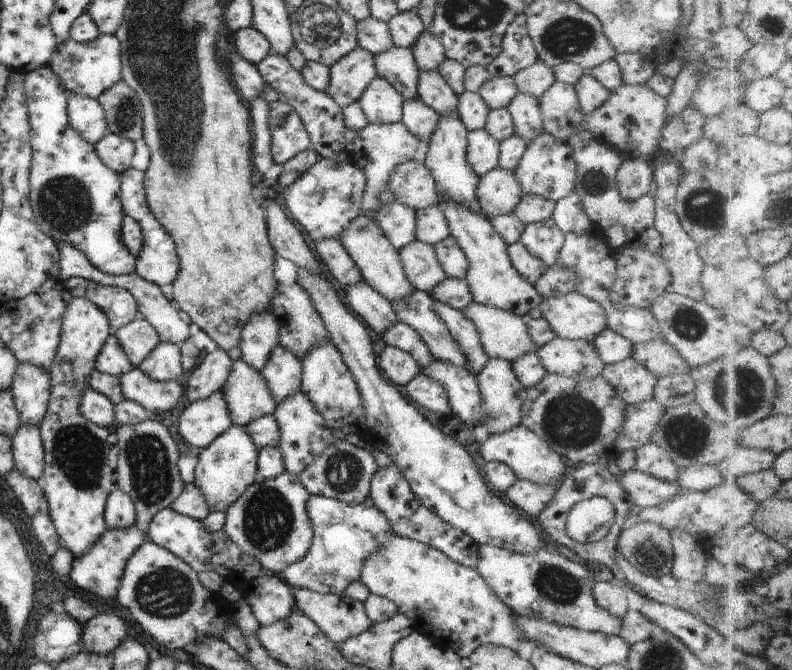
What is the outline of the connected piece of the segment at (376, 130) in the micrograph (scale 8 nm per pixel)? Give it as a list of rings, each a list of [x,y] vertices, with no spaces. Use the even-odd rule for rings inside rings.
[[[402,121],[378,125],[367,123],[361,130],[354,132],[349,160],[362,170],[366,180],[361,197],[361,215],[374,222],[374,210],[378,210],[381,204],[378,194],[387,187],[390,172],[398,164],[411,161],[413,158],[420,159],[421,147],[420,142],[403,126]]]

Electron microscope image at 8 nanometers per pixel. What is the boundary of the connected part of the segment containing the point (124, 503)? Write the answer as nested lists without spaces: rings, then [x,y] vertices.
[[[121,489],[107,495],[102,517],[107,529],[126,529],[136,524],[133,503]]]

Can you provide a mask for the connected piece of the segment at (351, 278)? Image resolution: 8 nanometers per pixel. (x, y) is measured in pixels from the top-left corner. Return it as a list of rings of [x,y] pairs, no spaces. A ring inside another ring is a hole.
[[[321,239],[314,241],[316,257],[323,261],[329,274],[341,284],[349,286],[362,280],[356,264],[345,252],[337,239]]]

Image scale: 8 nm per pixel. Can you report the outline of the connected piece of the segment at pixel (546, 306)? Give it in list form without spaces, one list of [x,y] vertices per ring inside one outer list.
[[[575,291],[549,298],[541,298],[538,304],[541,316],[554,332],[554,336],[564,339],[579,339],[590,343],[603,329],[606,328],[604,310],[592,300],[581,296]]]

